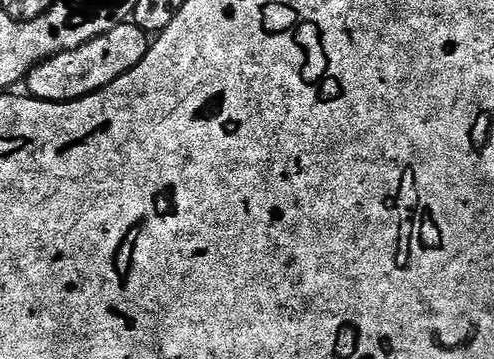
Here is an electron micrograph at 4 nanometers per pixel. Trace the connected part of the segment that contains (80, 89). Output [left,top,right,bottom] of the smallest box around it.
[25,22,149,102]

